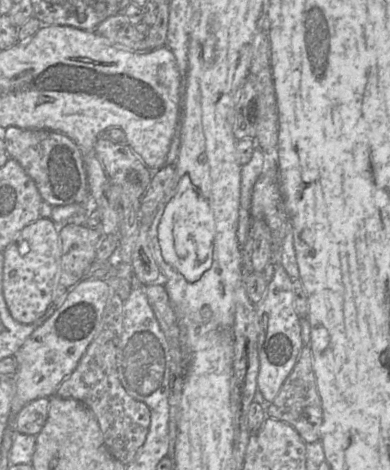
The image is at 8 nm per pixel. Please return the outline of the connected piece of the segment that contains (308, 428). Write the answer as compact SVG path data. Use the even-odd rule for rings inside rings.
M303 346L291 374L283 383L278 395L271 403L265 403L265 405L267 417L278 419L292 426L306 444L320 441L323 410L313 371L310 346Z

